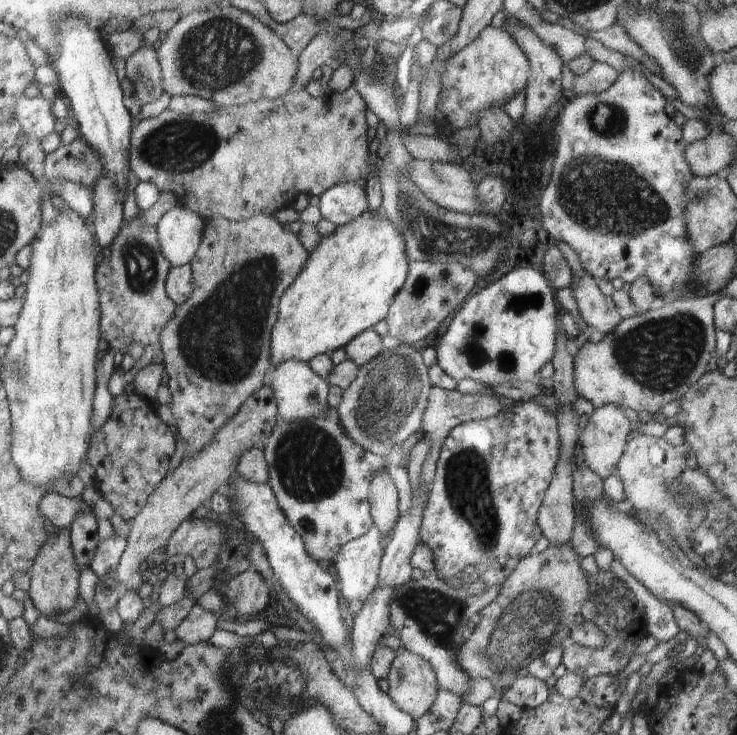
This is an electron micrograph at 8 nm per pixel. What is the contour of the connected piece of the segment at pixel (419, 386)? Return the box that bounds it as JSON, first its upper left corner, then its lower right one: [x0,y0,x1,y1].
[337,346,431,456]

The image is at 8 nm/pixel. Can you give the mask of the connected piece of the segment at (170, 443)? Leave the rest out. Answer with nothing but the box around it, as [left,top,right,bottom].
[85,390,176,522]

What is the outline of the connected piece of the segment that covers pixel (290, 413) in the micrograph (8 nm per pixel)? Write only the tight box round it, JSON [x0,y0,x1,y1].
[268,359,330,421]

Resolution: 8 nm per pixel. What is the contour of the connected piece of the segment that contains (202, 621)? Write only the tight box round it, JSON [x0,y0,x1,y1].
[175,604,217,645]

